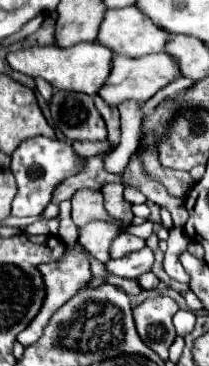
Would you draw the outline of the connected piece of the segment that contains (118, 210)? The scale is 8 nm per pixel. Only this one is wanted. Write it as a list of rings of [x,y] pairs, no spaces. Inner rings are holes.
[[[105,183],[101,187],[101,193],[105,197],[105,209],[115,219],[121,221],[121,227],[131,227],[133,211],[131,203],[123,197],[123,185],[121,183]]]

